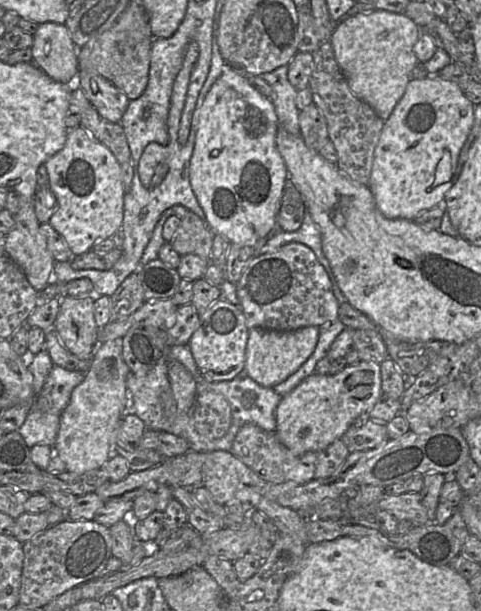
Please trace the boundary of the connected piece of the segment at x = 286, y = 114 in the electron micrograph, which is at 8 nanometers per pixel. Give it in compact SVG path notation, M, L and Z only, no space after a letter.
M288 65L260 75L272 88L271 101L275 107L279 127L292 135L301 135L299 110L295 98L297 90L288 80Z

